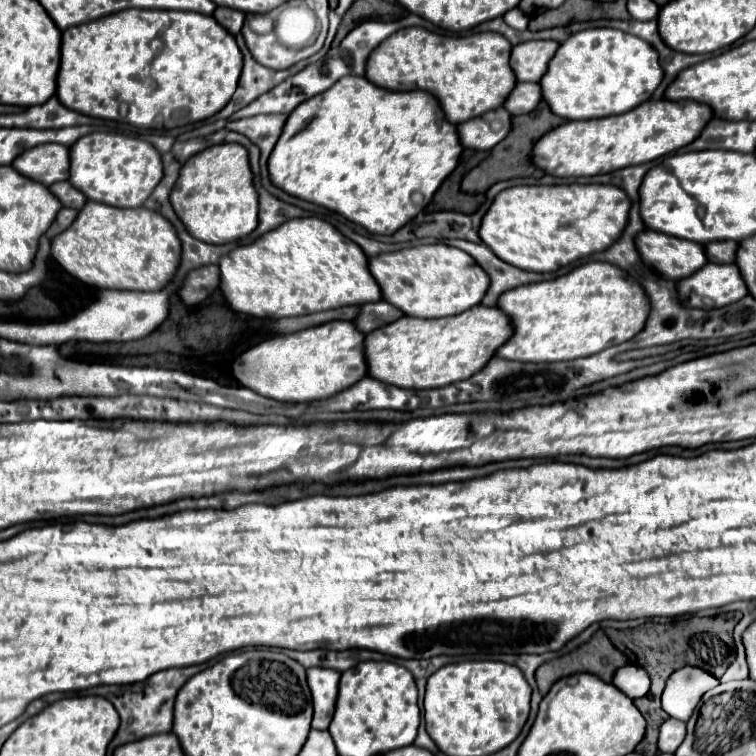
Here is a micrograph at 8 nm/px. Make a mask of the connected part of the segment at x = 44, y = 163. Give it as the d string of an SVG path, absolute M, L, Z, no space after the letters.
M35 146L13 160L13 168L45 186L69 180L69 148L67 146Z

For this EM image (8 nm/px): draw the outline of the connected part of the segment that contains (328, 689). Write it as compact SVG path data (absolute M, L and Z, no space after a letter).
M309 668L307 670L307 682L313 696L313 728L327 730L335 712L335 700L339 690L339 678L341 672L337 670L325 670L325 668Z

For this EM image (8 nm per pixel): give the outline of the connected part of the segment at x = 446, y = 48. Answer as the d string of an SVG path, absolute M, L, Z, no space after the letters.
M403 28L395 32L367 60L367 78L387 90L433 92L449 122L461 124L499 108L517 84L509 66L509 40L499 32L477 32L467 36L441 36L425 28Z

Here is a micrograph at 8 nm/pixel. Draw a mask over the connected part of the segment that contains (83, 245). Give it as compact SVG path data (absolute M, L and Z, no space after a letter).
M89 200L77 220L51 244L53 258L77 280L95 288L161 290L181 262L181 240L173 224L149 208L111 208Z

